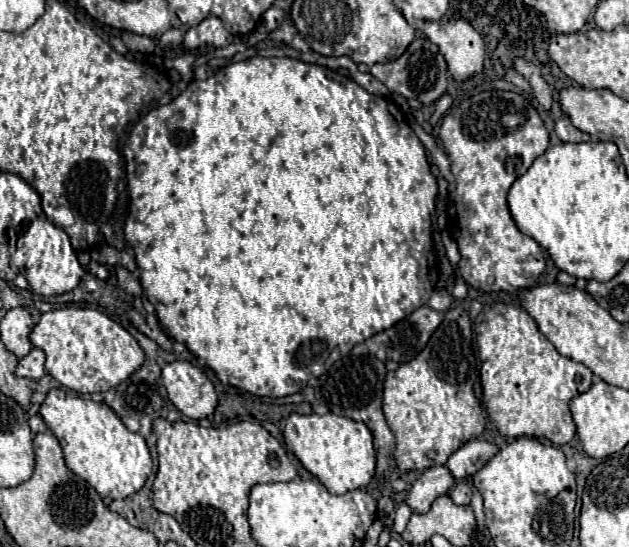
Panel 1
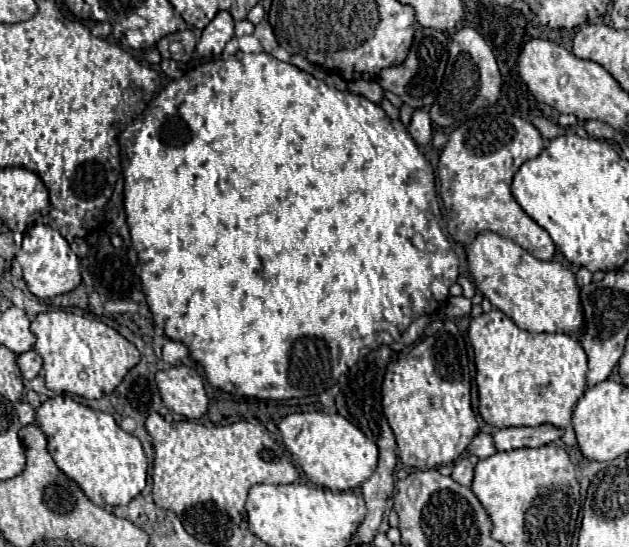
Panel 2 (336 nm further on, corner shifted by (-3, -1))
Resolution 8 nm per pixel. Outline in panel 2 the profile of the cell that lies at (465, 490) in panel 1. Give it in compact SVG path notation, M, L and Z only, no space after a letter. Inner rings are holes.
M460 457L454 467L452 467L452 475L450 475L456 483L464 485L464 487L470 487L472 481L474 481L474 465L466 459L466 457Z

